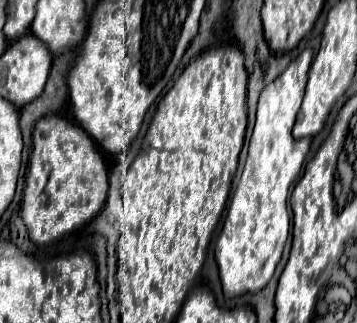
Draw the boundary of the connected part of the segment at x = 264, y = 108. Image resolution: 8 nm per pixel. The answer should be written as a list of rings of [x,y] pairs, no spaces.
[[[303,50],[287,66],[287,70],[269,82],[261,92],[245,170],[231,198],[223,230],[215,244],[215,258],[227,298],[263,290],[275,274],[285,240],[289,236],[291,212],[287,208],[287,198],[293,182],[303,170],[309,150],[309,140],[295,140],[291,130],[303,102],[311,60],[313,50]]]

